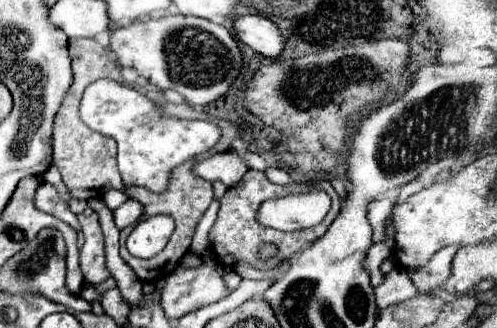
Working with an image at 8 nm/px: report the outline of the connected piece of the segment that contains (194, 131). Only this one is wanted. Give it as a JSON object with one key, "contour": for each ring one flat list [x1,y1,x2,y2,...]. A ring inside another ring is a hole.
{"contour":[[96,80,86,86,80,102,80,118,90,130,110,136,118,144,118,168,124,188,108,190,102,196,110,210,116,210,130,198,126,194,130,186,144,184,154,192,162,192,174,166,210,150,220,140,220,128,216,124,206,120,168,118,146,96,114,80]]}

